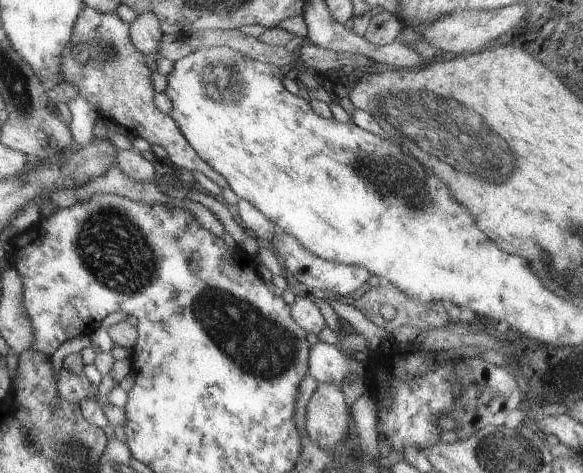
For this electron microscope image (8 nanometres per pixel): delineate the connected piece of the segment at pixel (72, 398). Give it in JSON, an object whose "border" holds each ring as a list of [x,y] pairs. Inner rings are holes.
{"border":[[[60,370],[55,382],[57,398],[67,404],[78,404],[86,396],[95,396],[98,386],[94,386],[87,380],[84,373],[71,374]]]}

